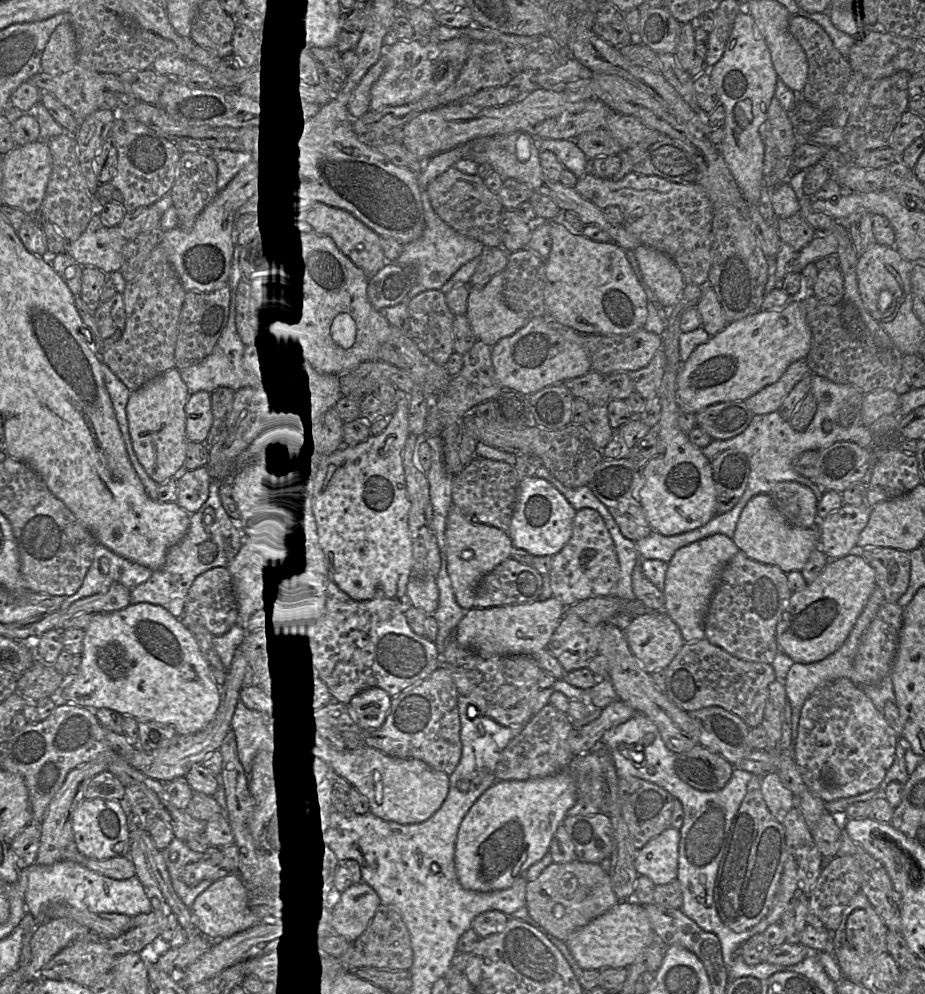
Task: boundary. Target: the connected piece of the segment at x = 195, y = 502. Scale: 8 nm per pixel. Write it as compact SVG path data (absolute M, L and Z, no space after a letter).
M202 467L194 470L182 471L178 474L179 498L176 502L190 515L201 510L210 494L212 470Z

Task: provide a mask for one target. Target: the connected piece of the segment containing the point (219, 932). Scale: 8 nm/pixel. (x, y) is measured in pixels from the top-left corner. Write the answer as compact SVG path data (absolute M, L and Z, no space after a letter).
M232 873L214 881L197 897L191 910L198 932L214 942L232 937L259 925L267 925L250 910L248 889L238 873Z

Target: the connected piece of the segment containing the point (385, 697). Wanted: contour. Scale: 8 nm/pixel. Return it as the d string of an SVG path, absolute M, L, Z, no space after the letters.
M379 687L367 688L347 702L348 711L362 730L376 729L384 722L391 699L392 697Z

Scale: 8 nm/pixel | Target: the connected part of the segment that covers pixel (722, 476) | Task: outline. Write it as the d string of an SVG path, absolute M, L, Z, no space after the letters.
M728 449L711 461L712 477L716 489L716 513L732 510L748 486L750 469L747 457Z

